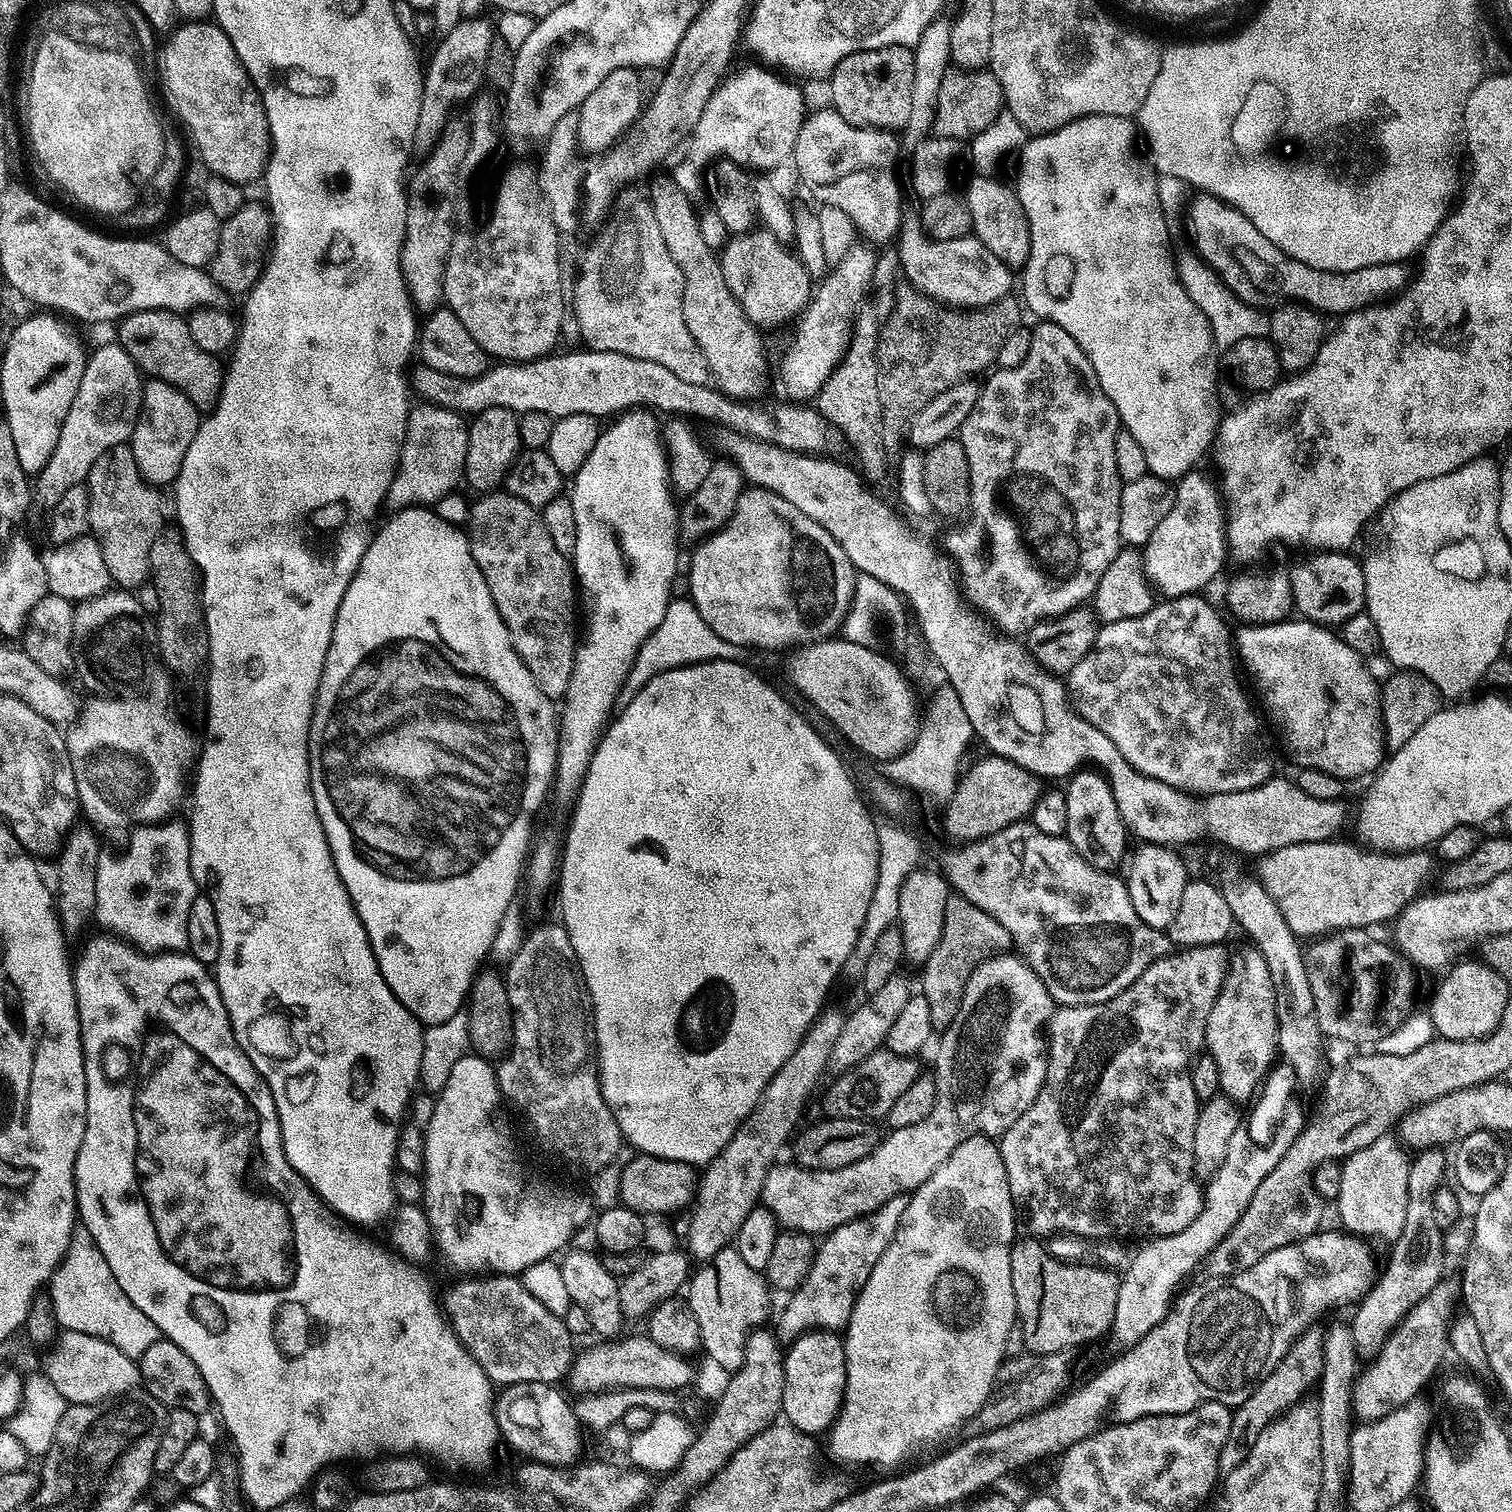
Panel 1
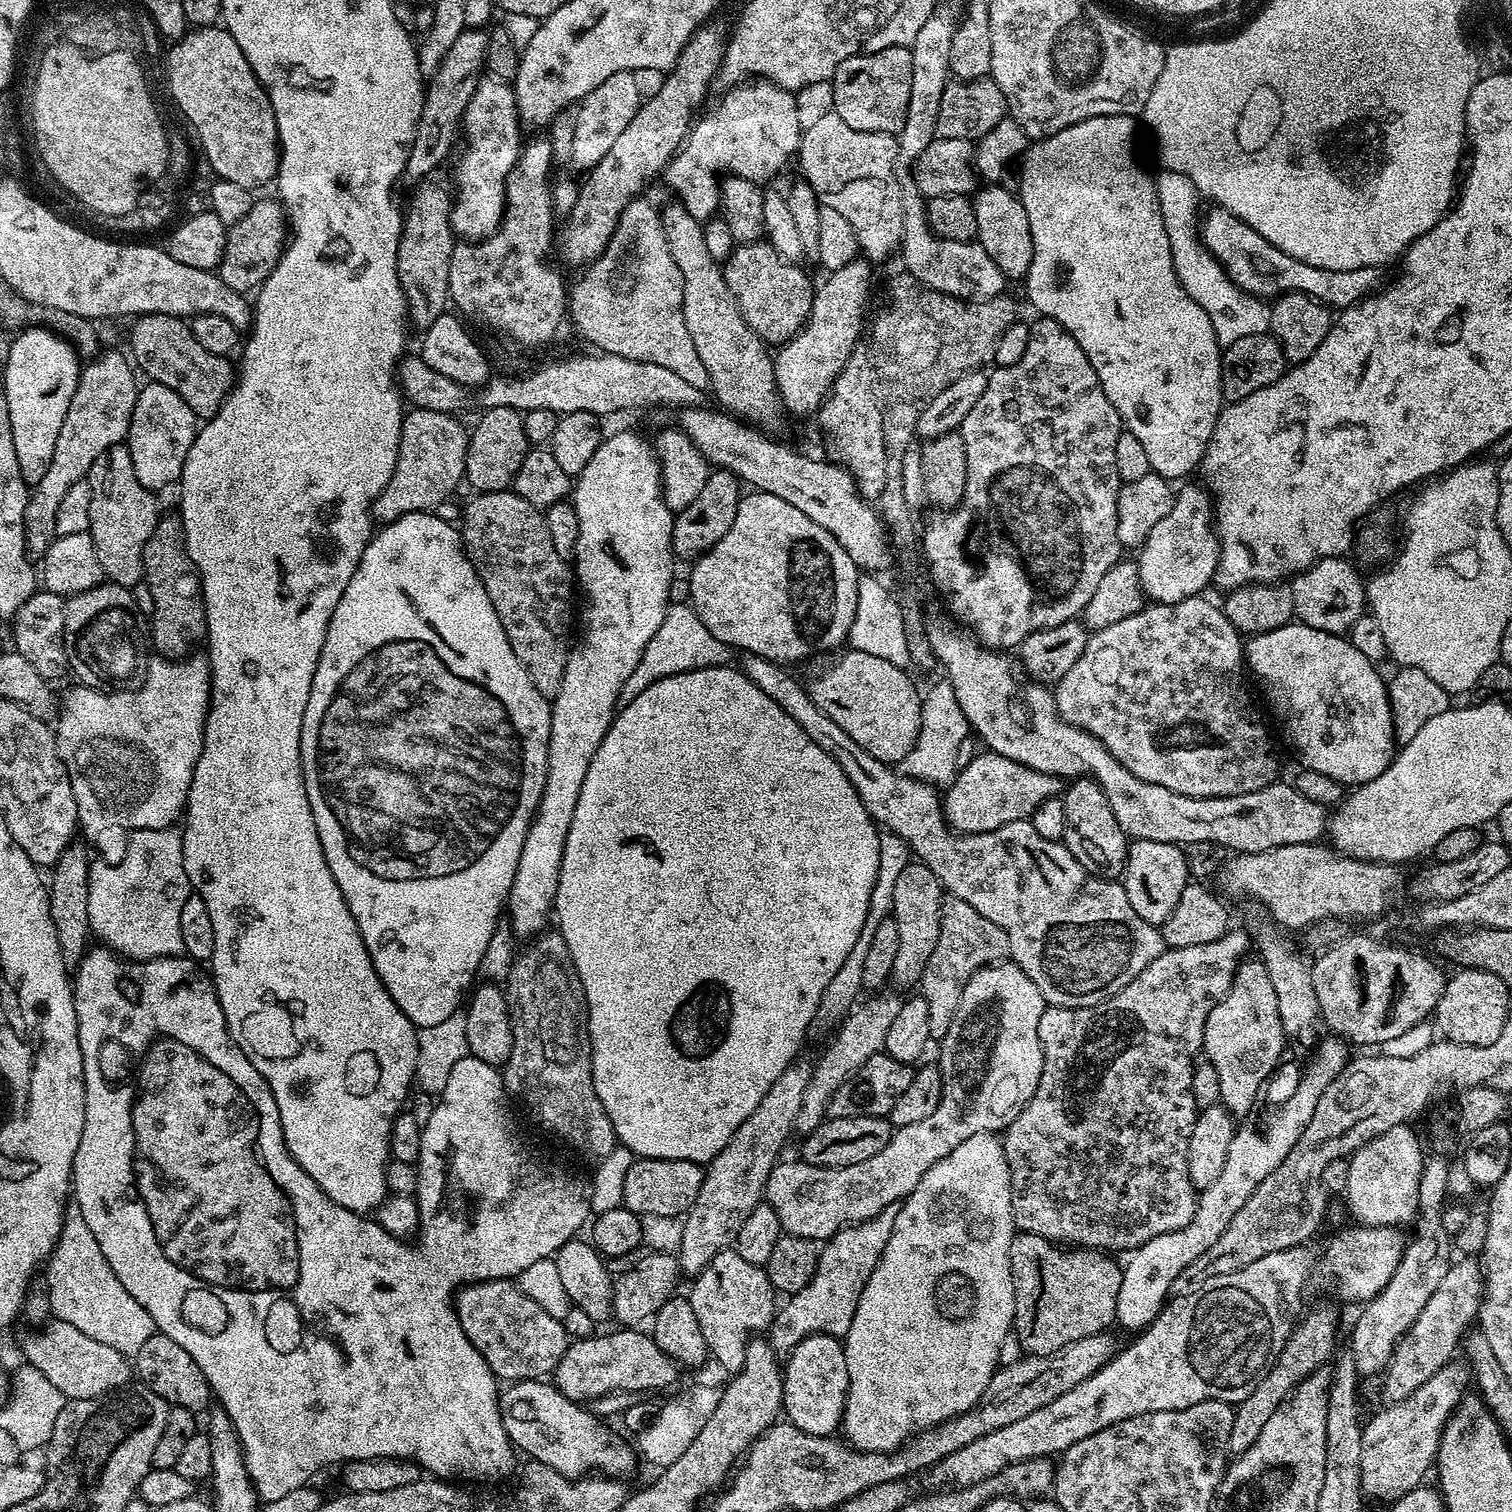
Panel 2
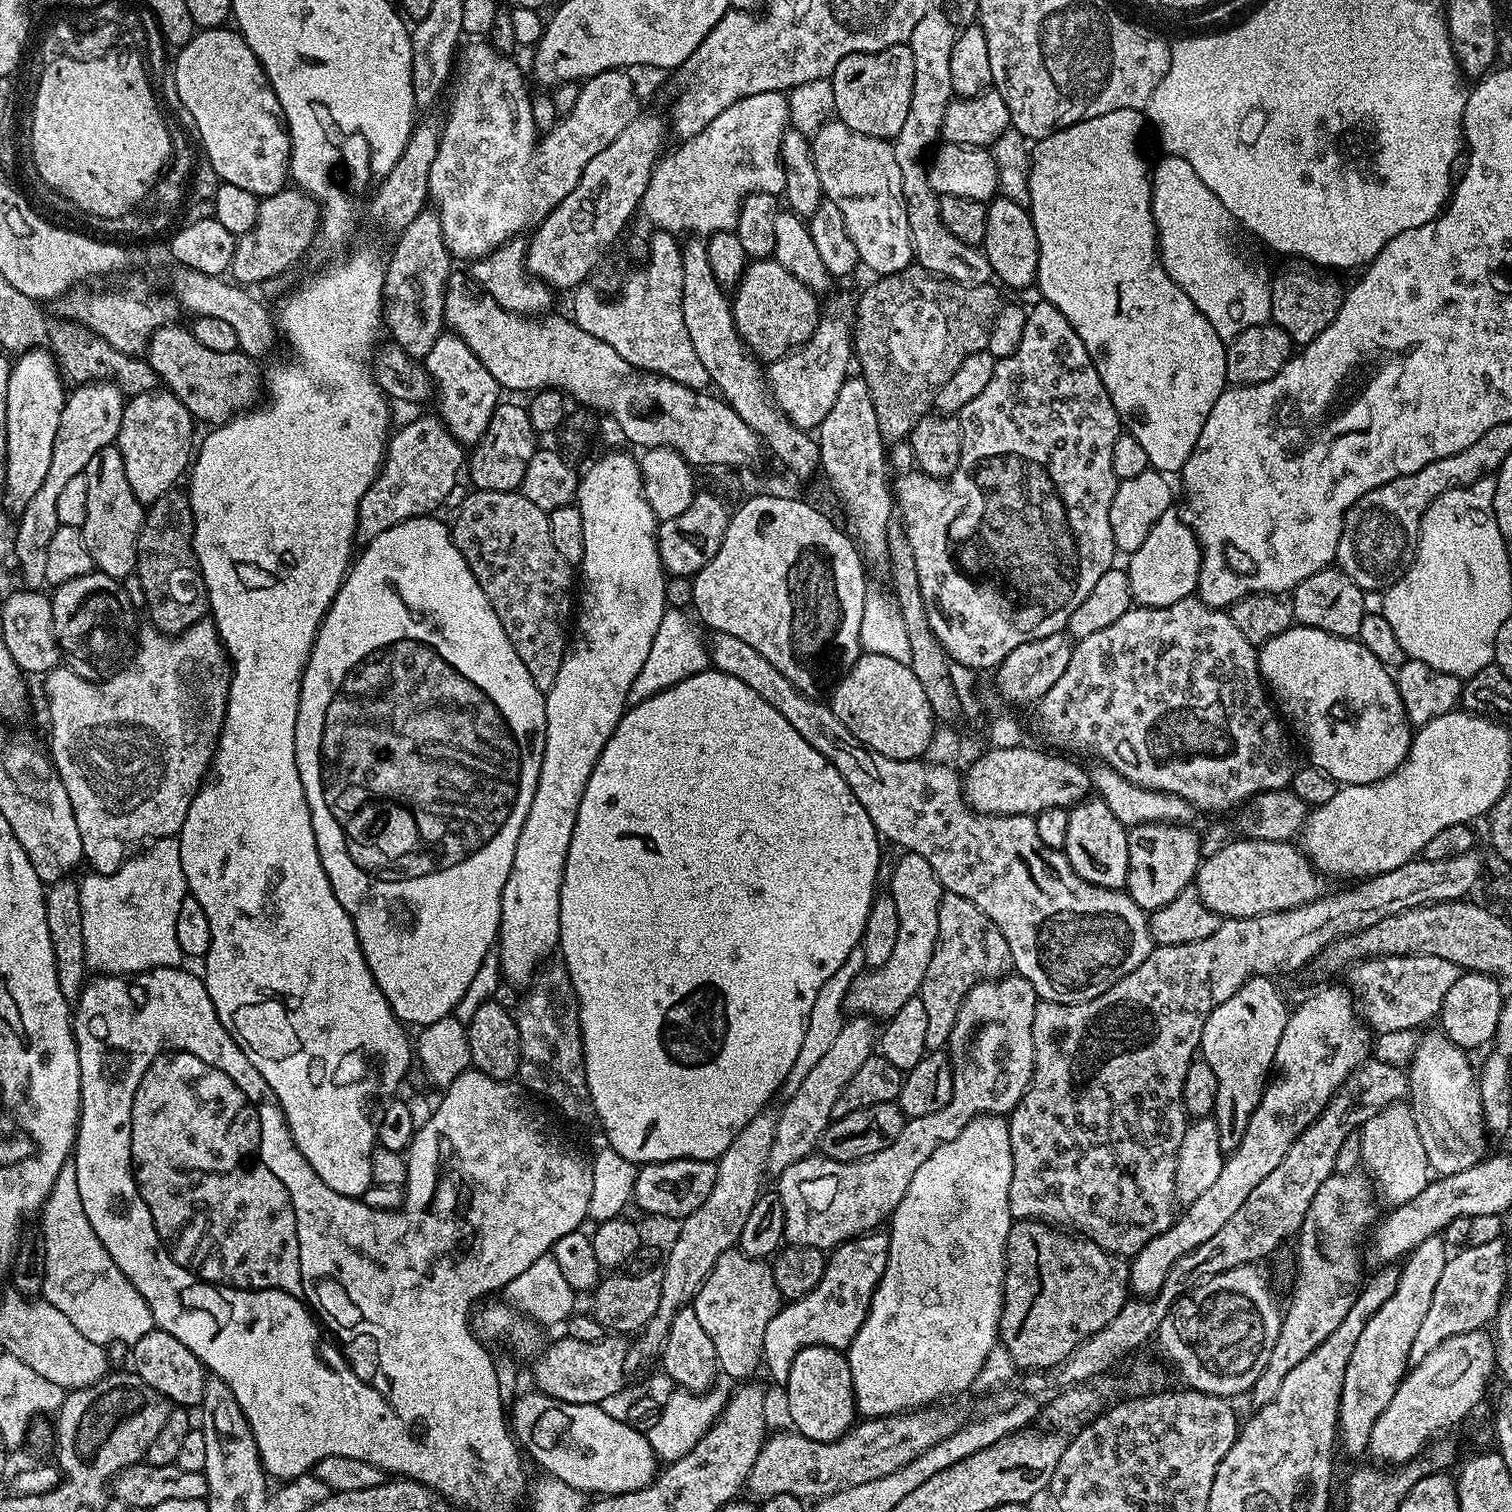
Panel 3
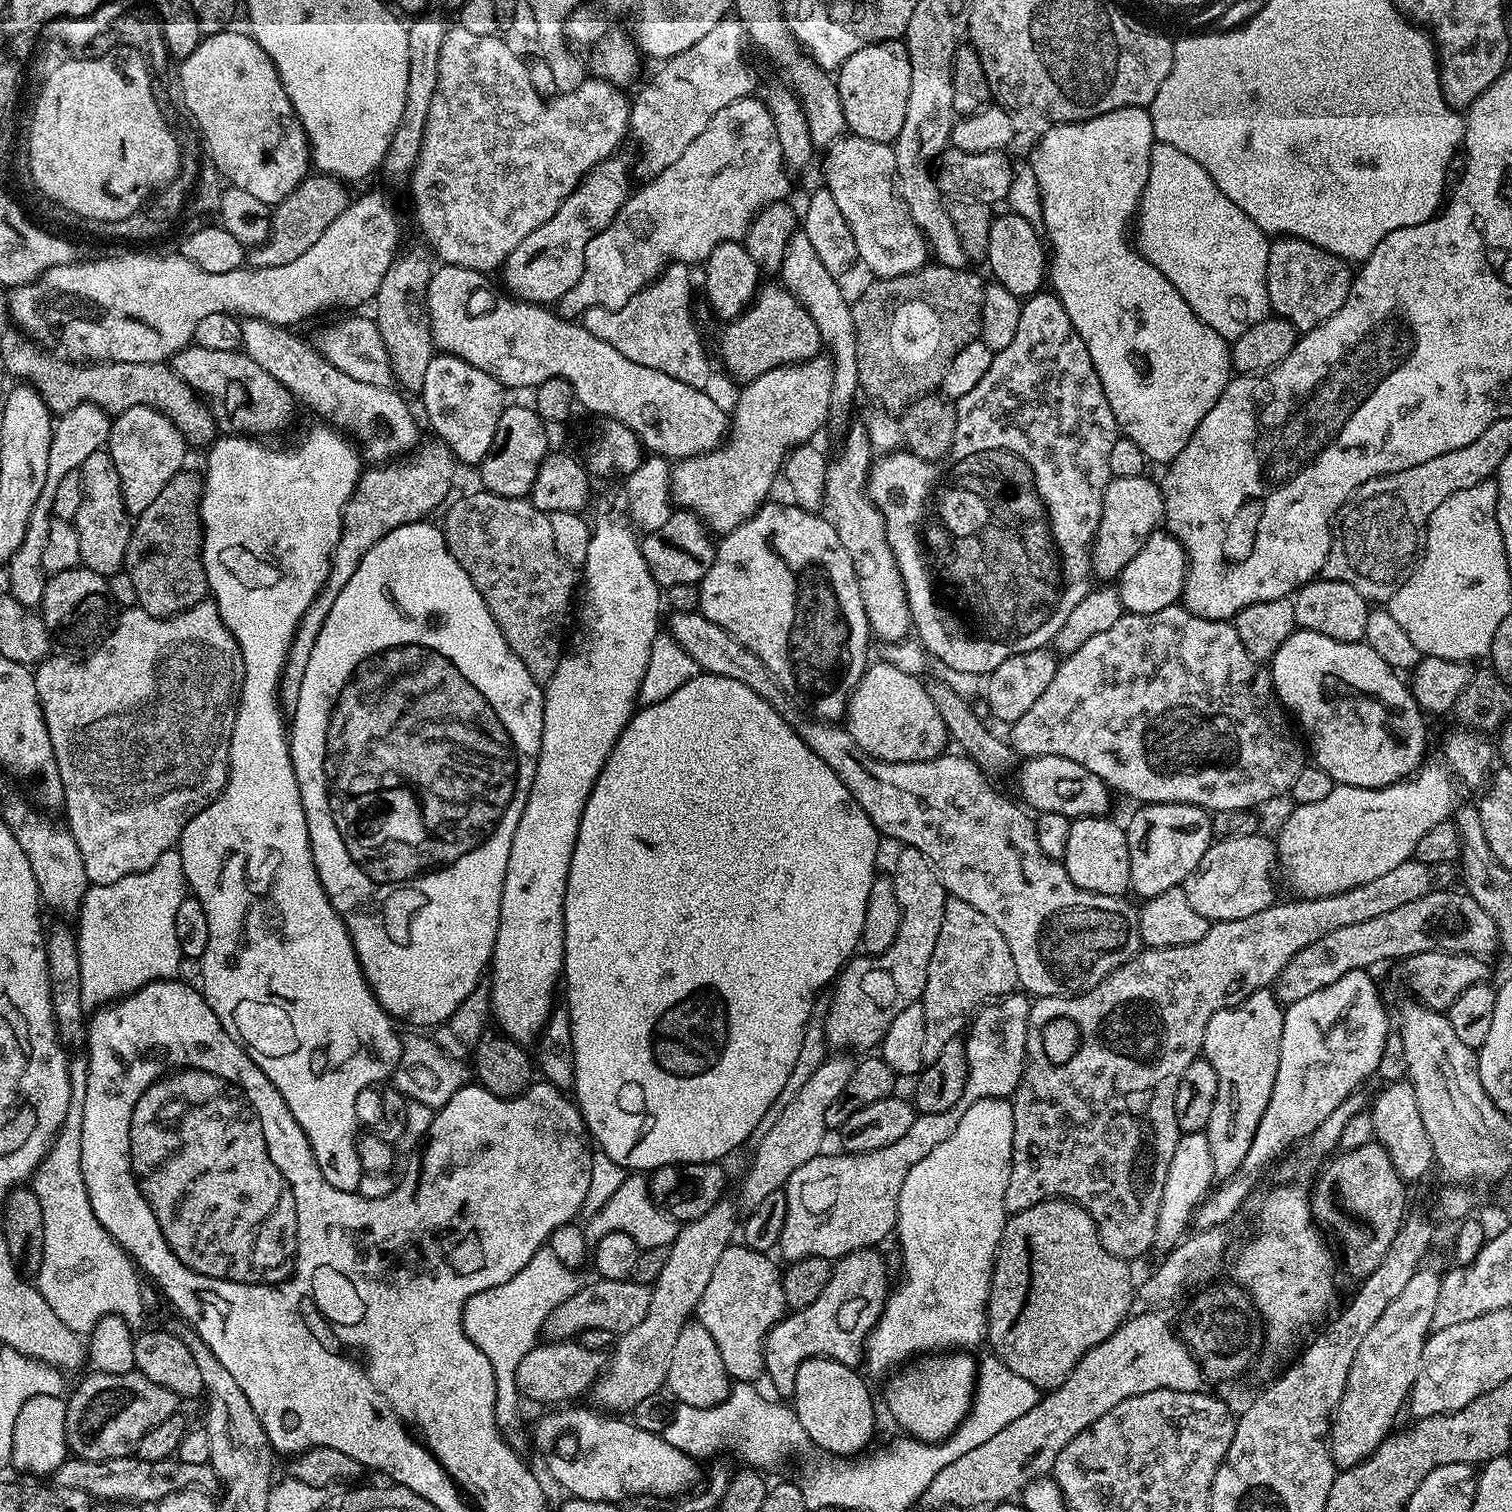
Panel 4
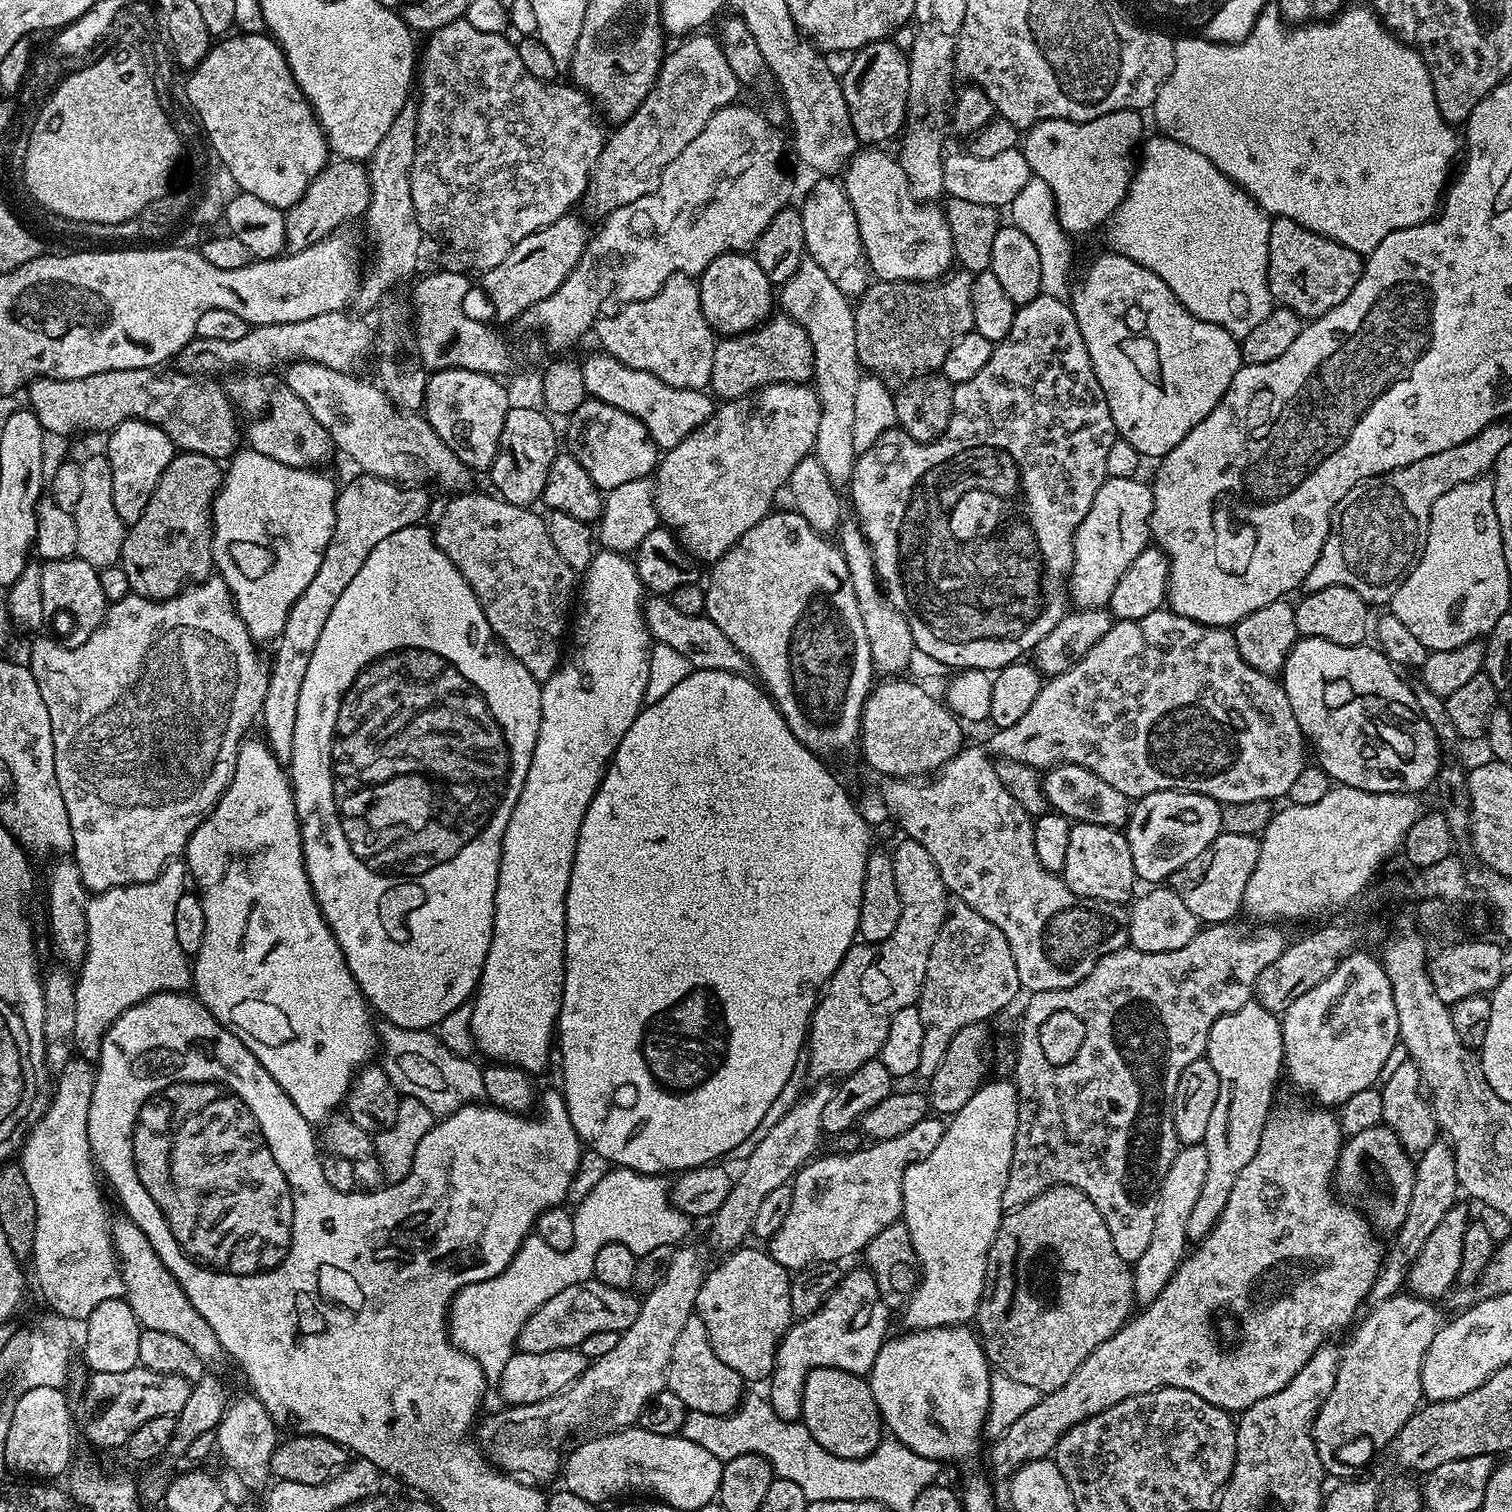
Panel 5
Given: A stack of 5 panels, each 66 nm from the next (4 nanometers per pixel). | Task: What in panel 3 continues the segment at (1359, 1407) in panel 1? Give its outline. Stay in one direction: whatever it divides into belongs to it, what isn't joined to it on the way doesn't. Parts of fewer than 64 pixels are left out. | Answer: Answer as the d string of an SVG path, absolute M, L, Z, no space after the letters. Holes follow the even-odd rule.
M1497 1239L1492 1242L1485 1242L1482 1245L1465 1246L1455 1254L1449 1255L1446 1267L1438 1277L1438 1286L1434 1290L1434 1302L1430 1302L1430 1311L1426 1313L1426 1318L1422 1321L1422 1326L1418 1329L1418 1334L1414 1334L1414 1346L1408 1355L1409 1361L1413 1365L1420 1364L1430 1350L1434 1350L1446 1338L1475 1332L1485 1327L1484 1323L1495 1321L1496 1311L1500 1308L1501 1299L1506 1291L1504 1283L1508 1280L1508 1256L1504 1253L1504 1240Z

